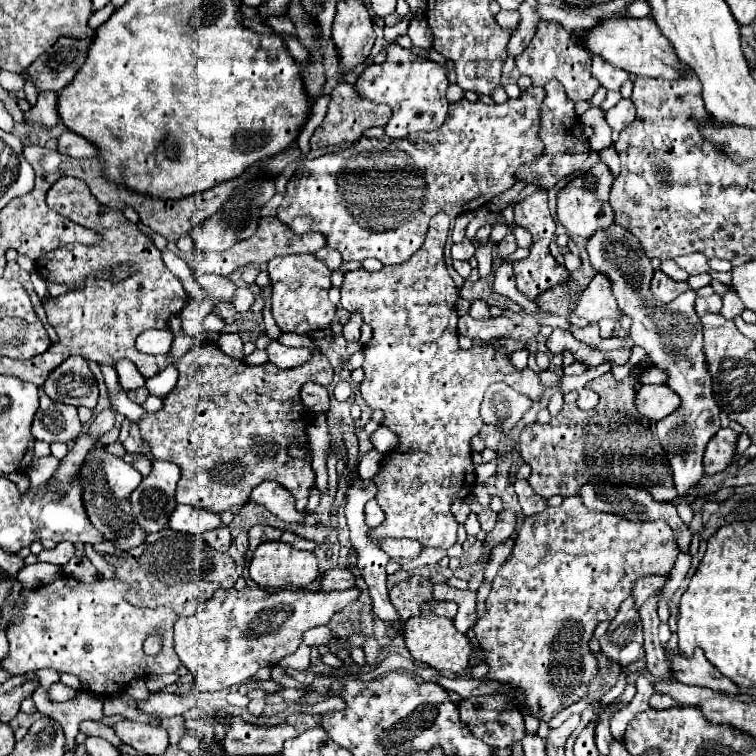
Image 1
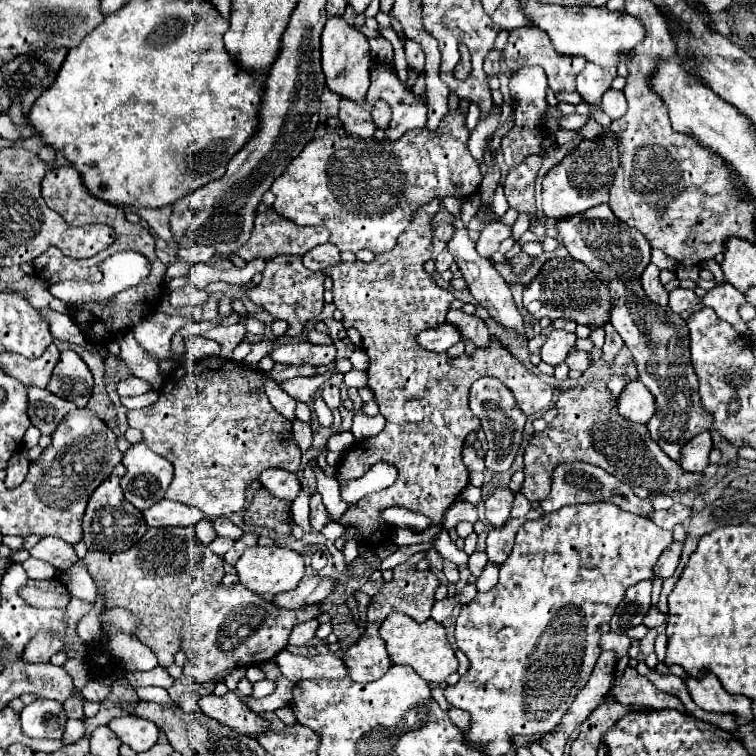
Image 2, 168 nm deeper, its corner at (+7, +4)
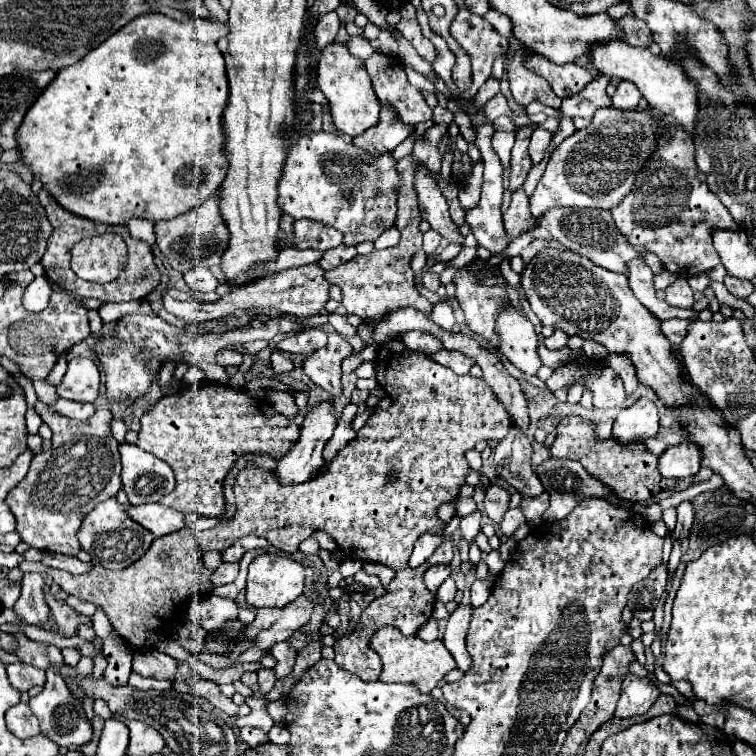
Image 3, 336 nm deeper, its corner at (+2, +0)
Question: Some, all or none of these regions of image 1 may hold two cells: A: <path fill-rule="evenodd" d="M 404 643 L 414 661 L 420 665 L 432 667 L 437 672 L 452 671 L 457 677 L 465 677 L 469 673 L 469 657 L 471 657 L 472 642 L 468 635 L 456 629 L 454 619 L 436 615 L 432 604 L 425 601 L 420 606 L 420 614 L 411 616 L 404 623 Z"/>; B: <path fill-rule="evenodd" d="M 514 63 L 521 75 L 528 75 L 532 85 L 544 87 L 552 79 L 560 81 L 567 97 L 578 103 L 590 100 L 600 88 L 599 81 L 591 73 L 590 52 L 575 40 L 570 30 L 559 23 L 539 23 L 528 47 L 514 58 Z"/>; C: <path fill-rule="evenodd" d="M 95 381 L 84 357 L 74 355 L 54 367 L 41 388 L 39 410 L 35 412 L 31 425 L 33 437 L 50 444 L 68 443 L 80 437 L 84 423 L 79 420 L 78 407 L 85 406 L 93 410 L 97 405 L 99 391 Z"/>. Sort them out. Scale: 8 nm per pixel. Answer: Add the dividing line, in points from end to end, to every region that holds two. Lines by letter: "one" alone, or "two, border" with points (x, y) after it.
A: one
B: one
C: two, border (41, 393), (43, 392), (53, 400), (77, 407)

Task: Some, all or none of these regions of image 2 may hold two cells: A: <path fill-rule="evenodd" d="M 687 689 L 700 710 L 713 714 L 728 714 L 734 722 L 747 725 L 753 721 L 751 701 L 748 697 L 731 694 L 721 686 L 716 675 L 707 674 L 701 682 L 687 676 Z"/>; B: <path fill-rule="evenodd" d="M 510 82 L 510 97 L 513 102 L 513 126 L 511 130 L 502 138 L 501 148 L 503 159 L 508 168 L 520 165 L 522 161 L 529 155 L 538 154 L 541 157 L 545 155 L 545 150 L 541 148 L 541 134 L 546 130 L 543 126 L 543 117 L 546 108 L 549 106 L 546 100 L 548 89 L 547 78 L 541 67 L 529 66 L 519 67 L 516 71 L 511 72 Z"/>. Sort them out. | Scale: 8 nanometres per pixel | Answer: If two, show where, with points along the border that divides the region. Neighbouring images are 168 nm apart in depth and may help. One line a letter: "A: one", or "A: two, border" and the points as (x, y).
A: one
B: one

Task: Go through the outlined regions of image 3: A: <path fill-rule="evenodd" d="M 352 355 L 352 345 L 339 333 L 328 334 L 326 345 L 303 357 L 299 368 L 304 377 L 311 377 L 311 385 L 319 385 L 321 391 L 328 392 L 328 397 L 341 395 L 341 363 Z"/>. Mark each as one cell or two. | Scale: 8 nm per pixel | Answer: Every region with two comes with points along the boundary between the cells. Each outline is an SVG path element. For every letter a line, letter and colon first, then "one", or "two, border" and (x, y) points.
A: one

